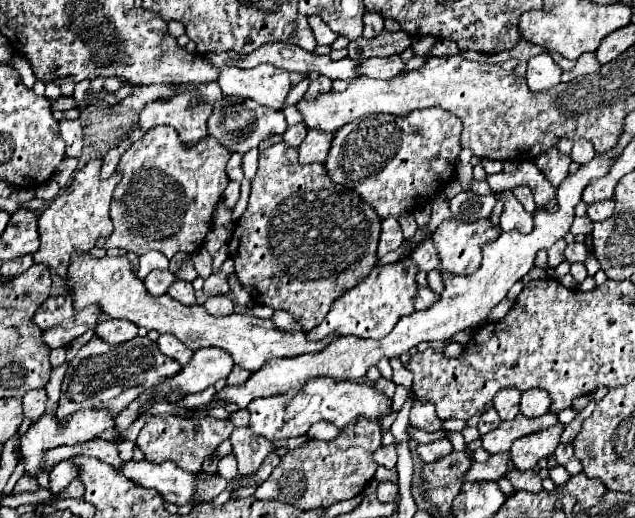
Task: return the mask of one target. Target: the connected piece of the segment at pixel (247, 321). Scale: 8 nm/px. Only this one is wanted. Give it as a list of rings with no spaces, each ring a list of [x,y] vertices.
[[[83,253],[73,255],[69,265],[67,289],[73,295],[77,311],[89,305],[101,305],[101,309],[109,317],[127,319],[137,327],[157,329],[159,333],[173,333],[181,343],[185,343],[193,351],[201,347],[219,347],[233,357],[235,365],[251,373],[259,371],[267,361],[271,361],[271,357],[283,359],[283,357],[297,357],[303,353],[317,353],[339,337],[337,333],[331,333],[331,337],[313,343],[307,341],[305,333],[301,331],[281,331],[273,327],[271,319],[257,319],[247,311],[235,311],[225,317],[213,317],[201,305],[183,305],[171,299],[169,295],[153,297],[147,293],[141,279],[131,273],[127,257],[93,259],[91,255],[83,255]]]

